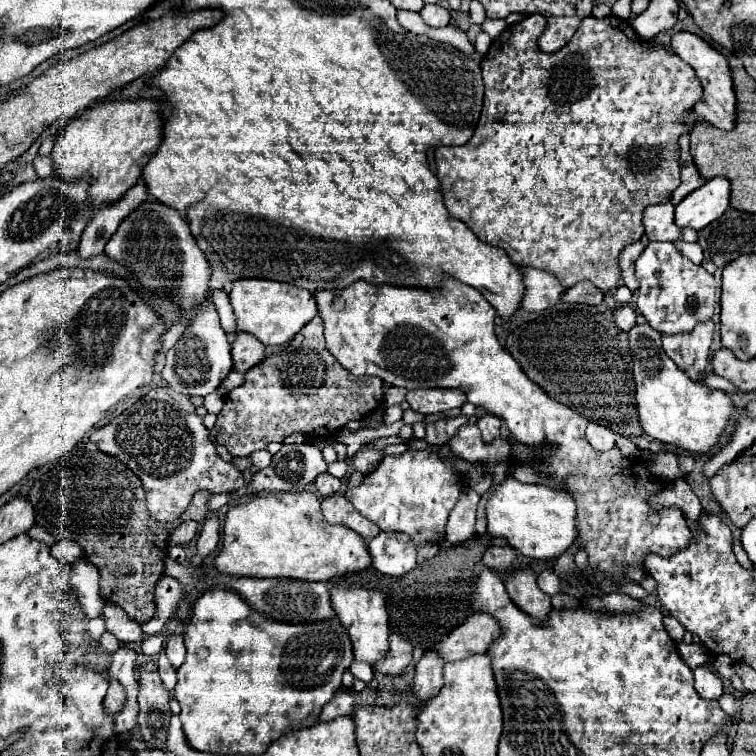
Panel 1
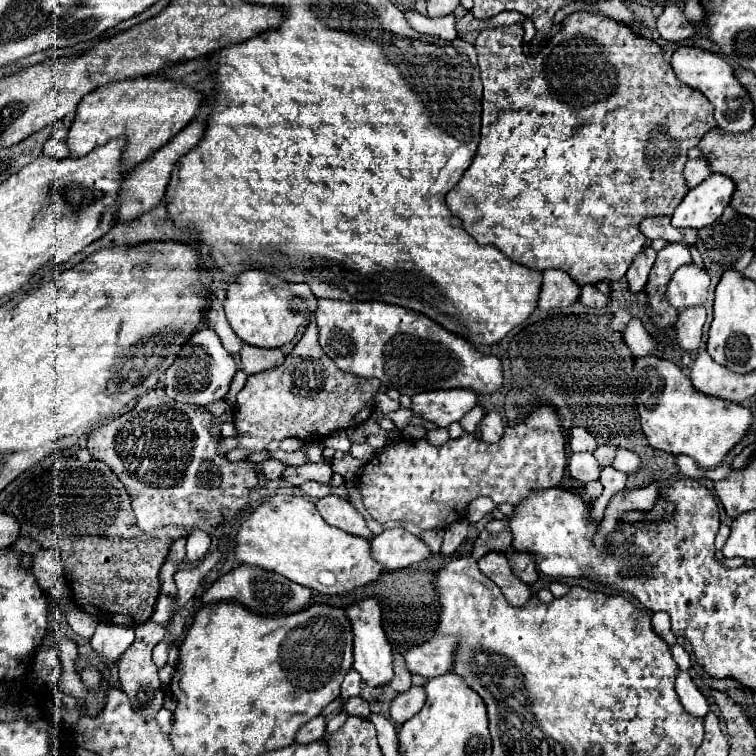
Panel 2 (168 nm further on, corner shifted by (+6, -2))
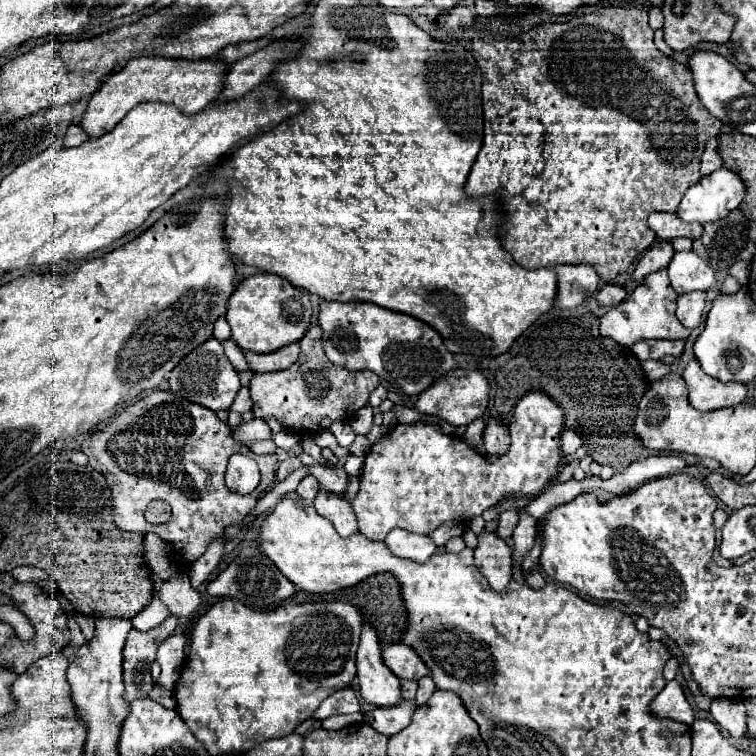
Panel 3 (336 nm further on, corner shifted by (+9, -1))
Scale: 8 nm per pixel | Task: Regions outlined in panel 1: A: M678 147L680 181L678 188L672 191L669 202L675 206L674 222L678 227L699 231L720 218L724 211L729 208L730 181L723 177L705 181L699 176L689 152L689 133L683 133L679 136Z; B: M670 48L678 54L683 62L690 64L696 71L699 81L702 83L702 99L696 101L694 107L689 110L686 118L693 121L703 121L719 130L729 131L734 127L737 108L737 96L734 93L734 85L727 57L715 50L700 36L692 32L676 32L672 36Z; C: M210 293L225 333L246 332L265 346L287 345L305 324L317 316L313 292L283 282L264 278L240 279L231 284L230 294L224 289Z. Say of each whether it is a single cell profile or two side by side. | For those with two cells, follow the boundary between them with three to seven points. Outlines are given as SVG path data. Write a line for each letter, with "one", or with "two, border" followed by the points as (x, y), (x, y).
A: two, border (705, 181), (690, 191), (676, 206)
B: one
C: two, border (228, 294), (232, 313), (238, 331)

